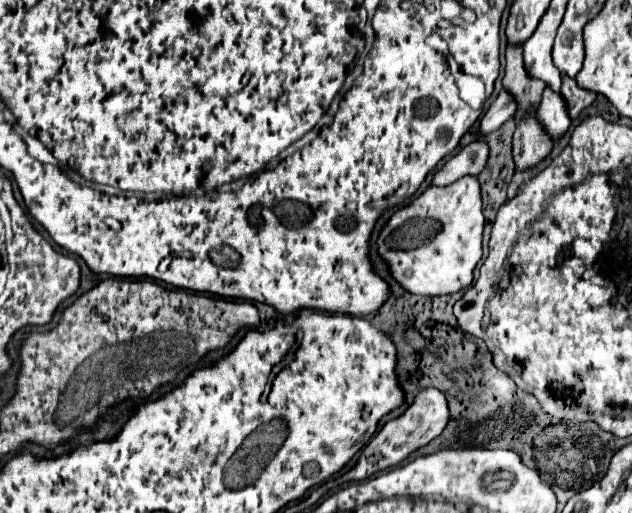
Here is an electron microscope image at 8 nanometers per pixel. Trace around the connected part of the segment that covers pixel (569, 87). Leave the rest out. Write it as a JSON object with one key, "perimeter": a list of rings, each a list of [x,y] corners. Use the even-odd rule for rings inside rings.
{"perimeter":[[[563,76],[561,96],[563,96],[565,104],[567,104],[567,114],[569,114],[571,120],[575,120],[575,118],[577,118],[587,106],[591,106],[593,100],[597,98],[595,92],[581,90],[575,80],[569,80],[569,76]]]}

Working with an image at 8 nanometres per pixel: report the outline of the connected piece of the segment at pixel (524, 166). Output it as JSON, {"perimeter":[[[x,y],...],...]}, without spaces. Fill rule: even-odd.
{"perimeter":[[[537,118],[529,120],[529,124],[519,124],[513,134],[513,162],[515,170],[523,172],[537,166],[549,152],[553,142],[543,132]]]}

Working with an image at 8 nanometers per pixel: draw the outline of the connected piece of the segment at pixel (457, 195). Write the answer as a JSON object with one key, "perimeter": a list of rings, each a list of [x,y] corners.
{"perimeter":[[[461,178],[445,188],[427,188],[413,202],[397,210],[377,236],[377,254],[387,262],[391,276],[411,294],[441,296],[467,288],[473,280],[473,270],[481,260],[481,238],[485,218],[481,212],[481,188],[477,178]]]}

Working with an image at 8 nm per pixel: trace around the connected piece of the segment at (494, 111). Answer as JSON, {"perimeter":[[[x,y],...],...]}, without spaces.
{"perimeter":[[[501,92],[497,96],[497,100],[489,106],[489,110],[483,114],[481,126],[479,126],[479,136],[487,136],[487,134],[495,132],[501,124],[505,124],[509,120],[509,116],[513,116],[513,96]]]}

